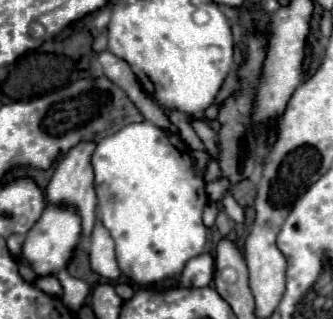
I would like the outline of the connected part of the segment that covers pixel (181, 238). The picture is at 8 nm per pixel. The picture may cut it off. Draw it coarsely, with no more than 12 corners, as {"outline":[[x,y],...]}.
{"outline":[[148,120],[92,154],[96,210],[136,286],[204,252],[204,178]]}

